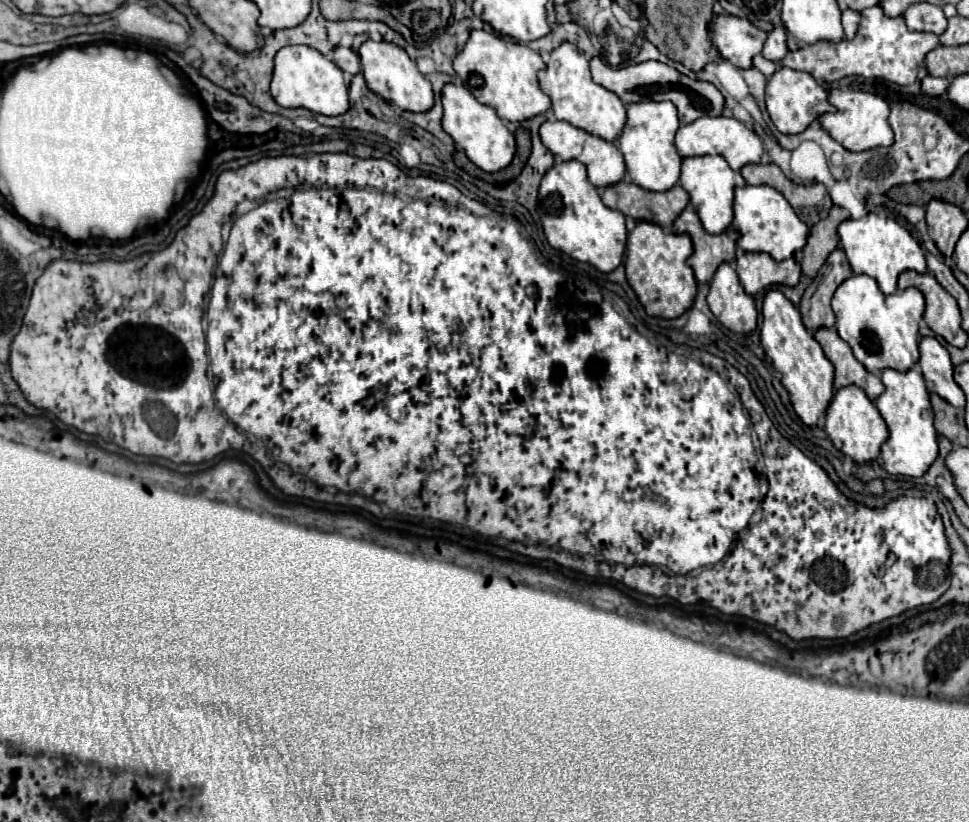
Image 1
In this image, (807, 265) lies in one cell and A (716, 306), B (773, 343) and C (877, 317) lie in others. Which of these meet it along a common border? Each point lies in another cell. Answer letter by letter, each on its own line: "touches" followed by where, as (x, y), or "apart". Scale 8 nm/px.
A: apart
B: apart
C: apart

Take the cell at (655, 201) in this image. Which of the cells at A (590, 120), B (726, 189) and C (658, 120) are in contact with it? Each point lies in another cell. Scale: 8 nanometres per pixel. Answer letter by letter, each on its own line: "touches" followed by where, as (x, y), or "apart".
A: apart
B: touches (687, 192)
C: touches (647, 189)

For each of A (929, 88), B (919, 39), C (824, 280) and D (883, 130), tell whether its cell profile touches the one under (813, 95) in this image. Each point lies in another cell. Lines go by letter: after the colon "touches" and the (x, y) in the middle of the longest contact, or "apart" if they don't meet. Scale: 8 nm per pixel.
A: apart
B: touches (797, 70)
C: apart
D: touches (829, 104)

